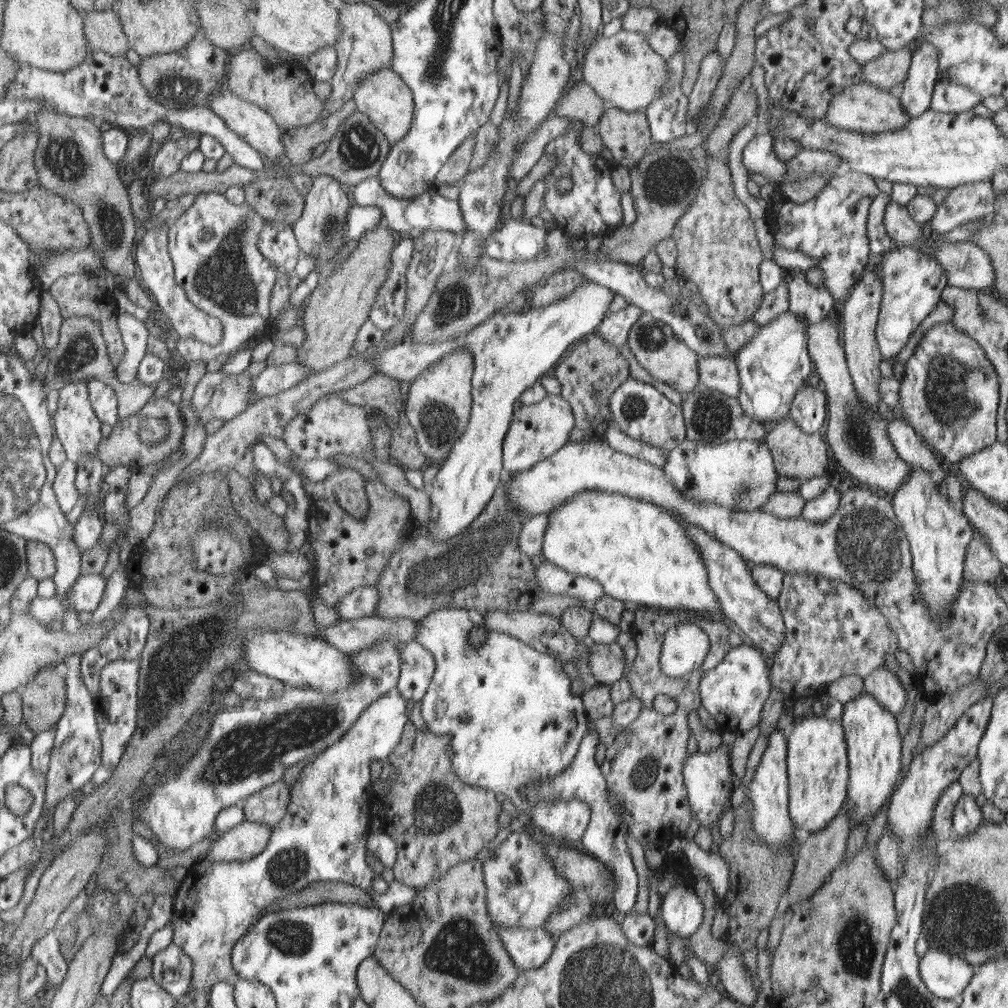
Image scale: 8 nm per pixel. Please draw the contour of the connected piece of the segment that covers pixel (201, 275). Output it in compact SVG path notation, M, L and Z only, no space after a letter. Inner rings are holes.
M217 191L201 192L197 194L193 205L182 212L178 219L171 224L168 234L168 248L175 268L175 282L199 307L210 317L216 317L223 325L221 341L212 348L204 348L206 358L201 358L206 363L208 360L220 356L230 355L232 351L238 351L250 338L254 339L256 332L266 332L266 322L270 320L270 294L276 284L276 266L268 262L258 250L258 239L264 228L266 218L244 202L237 205L226 198L226 194Z

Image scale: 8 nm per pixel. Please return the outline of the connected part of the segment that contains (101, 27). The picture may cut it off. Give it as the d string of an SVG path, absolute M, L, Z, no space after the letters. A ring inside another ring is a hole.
M114 9L105 11L90 11L84 14L84 35L88 38L90 50L103 52L107 55L122 57L130 49L130 40L127 39L123 31L123 25L119 19L119 14Z

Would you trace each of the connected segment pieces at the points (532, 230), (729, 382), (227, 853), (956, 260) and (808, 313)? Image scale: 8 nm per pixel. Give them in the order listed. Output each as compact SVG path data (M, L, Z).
M508 220L502 226L501 231L494 230L494 234L484 242L484 255L486 257L498 259L500 261L514 262L536 262L544 251L546 251L546 235L545 227L536 227L530 222Z
M699 357L699 383L722 394L737 398L740 389L738 367L730 357Z
M244 820L235 829L219 834L202 862L251 860L266 849L273 827Z
M940 242L934 255L947 275L947 285L992 294L990 287L996 286L994 267L980 247L971 242Z
M796 269L789 270L786 273L786 281L788 281L788 290L790 296L789 311L804 317L808 323L820 323L828 318L830 314L835 312L835 301L830 295L830 291L826 288L817 289L807 282L806 272Z

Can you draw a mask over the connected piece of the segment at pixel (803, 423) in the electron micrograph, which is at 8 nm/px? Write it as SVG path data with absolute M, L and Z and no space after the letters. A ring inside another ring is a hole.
M804 384L793 399L789 413L792 420L808 434L819 432L826 422L827 396Z

